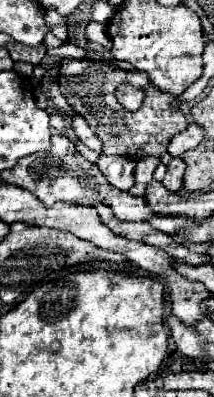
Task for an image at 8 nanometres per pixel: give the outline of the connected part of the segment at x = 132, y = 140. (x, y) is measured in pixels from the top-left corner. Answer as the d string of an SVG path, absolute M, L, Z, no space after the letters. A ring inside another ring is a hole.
M63 59L59 63L59 85L61 93L67 101L77 109L79 115L85 117L91 131L103 141L103 153L107 155L123 155L123 157L147 157L155 155L161 157L167 151L167 145L173 135L187 129L187 119L179 107L173 107L171 101L175 97L169 93L155 89L149 81L139 83L143 73L127 73L121 69L113 69L103 61L95 59ZM93 75L93 77L91 77ZM123 83L131 83L141 87L145 93L145 101L139 111L127 111L115 97L117 87Z

